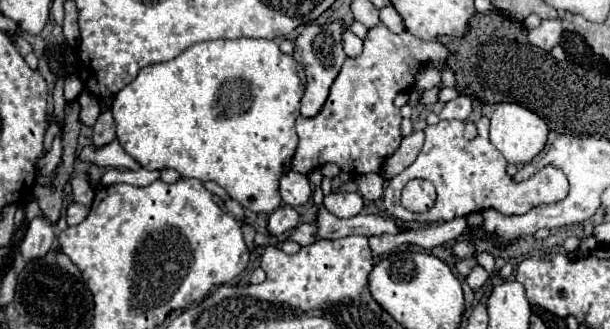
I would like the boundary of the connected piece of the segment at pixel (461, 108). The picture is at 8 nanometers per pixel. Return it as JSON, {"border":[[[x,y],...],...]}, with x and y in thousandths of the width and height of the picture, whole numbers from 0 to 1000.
{"border":[[[754,289],[741,307],[734,307],[728,319],[728,331],[721,337],[721,362],[754,362],[754,368],[764,368],[774,343],[774,295],[770,289]]]}

